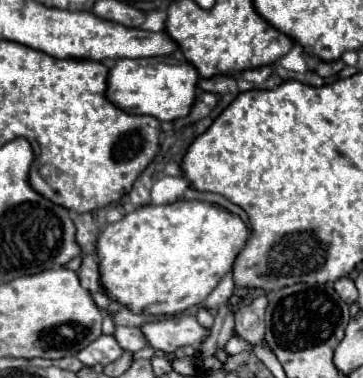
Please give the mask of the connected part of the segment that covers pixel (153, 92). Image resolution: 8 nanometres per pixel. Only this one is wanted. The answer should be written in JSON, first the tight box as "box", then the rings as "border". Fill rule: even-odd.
{"box":[107,57,197,121],"border":[[[173,57],[147,59],[117,59],[107,75],[107,99],[129,115],[151,115],[163,121],[187,117],[195,99],[197,71],[187,61]]]}

